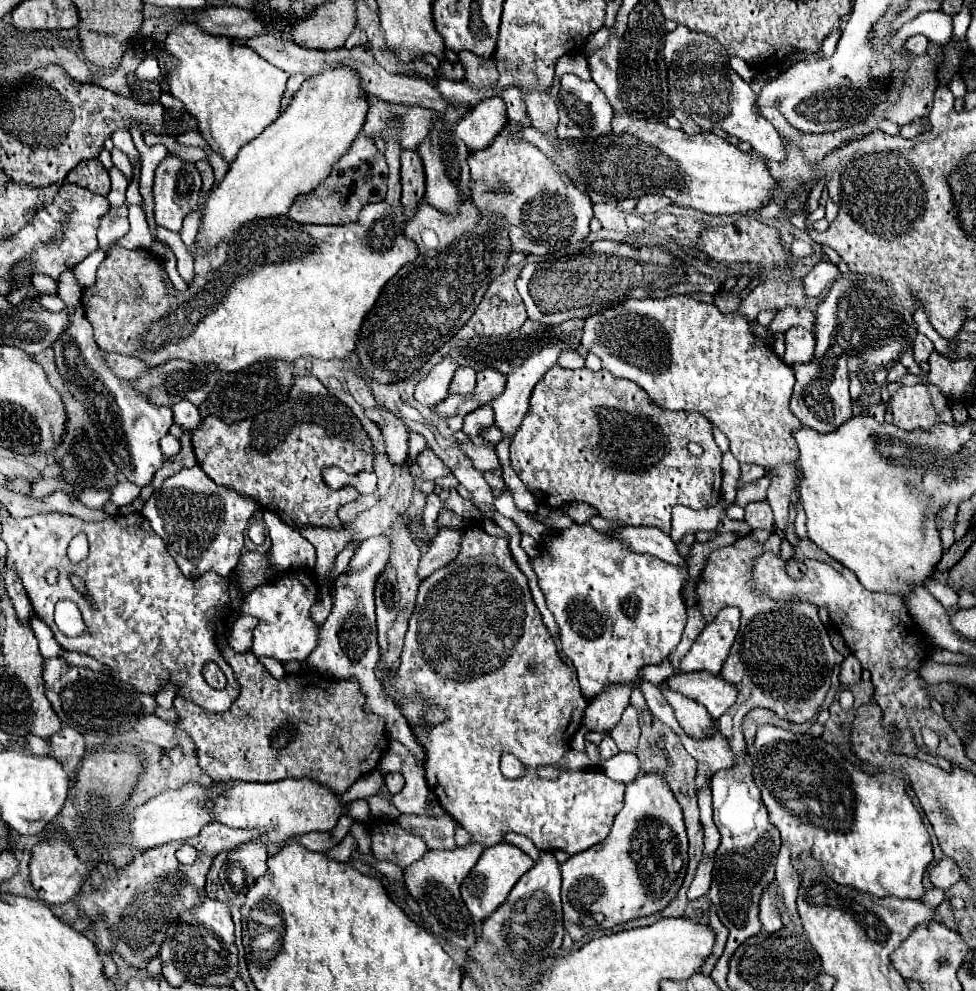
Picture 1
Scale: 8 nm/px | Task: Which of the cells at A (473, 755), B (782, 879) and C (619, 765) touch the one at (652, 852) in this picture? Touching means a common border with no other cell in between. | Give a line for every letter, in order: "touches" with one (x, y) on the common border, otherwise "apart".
A: touches (611, 826)
B: apart
C: touches (634, 779)

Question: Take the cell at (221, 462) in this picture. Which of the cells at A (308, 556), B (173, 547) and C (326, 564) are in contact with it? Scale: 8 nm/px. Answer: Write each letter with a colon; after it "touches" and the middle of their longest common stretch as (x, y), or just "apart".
A: touches (282, 519)
B: touches (229, 486)
C: touches (320, 526)

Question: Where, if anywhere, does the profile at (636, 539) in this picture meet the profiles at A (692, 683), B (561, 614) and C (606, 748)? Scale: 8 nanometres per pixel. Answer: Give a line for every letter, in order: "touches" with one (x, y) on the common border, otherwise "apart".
A: apart
B: touches (651, 553)
C: apart

